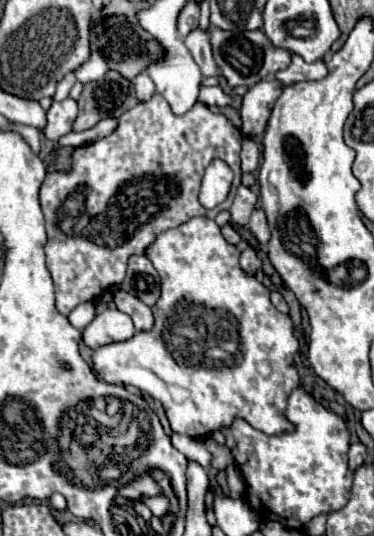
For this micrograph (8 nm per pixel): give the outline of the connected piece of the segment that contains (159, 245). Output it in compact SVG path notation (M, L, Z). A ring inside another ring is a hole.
M195 217L185 227L179 225L159 233L145 255L161 277L161 297L153 307L155 325L149 331L137 331L127 341L109 343L99 347L97 353L93 351L99 377L107 383L135 385L139 391L157 397L163 403L171 429L193 439L205 439L215 431L231 429L237 417L267 435L293 433L295 425L285 415L287 399L299 385L299 375L293 367L293 355L299 349L293 337L293 321L273 307L269 289L255 275L241 269L239 249L225 241L213 219ZM181 309L189 311L179 315L177 311Z

